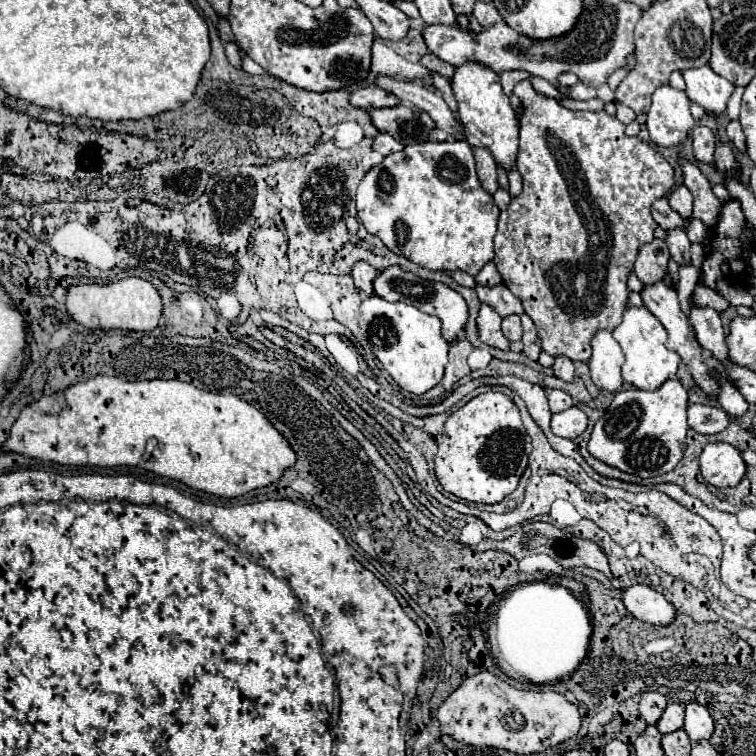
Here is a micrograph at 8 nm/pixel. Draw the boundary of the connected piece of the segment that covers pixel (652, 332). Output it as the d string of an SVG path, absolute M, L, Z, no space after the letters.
M644 306L626 308L624 316L622 316L622 324L616 326L612 334L614 334L616 342L622 346L622 352L626 356L626 362L622 366L622 378L626 382L630 382L632 386L636 386L640 390L656 390L656 388L662 386L662 382L676 376L680 356L674 350L668 350L664 346L666 338L668 338L666 328Z

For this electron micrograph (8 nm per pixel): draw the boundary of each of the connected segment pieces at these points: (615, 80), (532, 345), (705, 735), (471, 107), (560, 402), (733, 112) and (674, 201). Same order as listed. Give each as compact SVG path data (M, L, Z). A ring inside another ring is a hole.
M632 52L630 54L630 58L626 60L626 66L622 66L622 68L618 68L610 78L608 78L608 86L612 88L612 90L616 90L618 88L618 84L626 78L626 74L632 70L632 66L634 66L634 62L636 62L636 54Z
M522 314L522 326L524 326L524 336L522 336L522 342L524 342L524 354L532 360L538 360L538 354L540 354L540 338L538 338L538 332L534 328L534 322L530 316Z
M692 702L686 706L686 718L684 718L684 730L690 736L692 742L708 740L714 732L714 720L706 706Z
M466 62L454 70L450 82L458 102L458 118L468 136L468 144L488 148L496 162L508 170L516 162L518 152L518 118L510 106L508 94L504 94L500 76L480 62Z
M550 390L548 400L550 400L550 410L552 412L562 412L562 410L568 410L568 408L574 406L574 400L564 390Z
M736 88L734 90L734 94L730 96L730 102L728 102L728 116L730 116L730 120L736 120L738 118L738 114L740 114L740 100L742 100L742 92L744 92L744 88Z
M682 184L678 188L674 188L668 196L668 202L670 202L670 208L676 210L678 214L682 214L682 218L690 218L692 216L692 194L690 190Z

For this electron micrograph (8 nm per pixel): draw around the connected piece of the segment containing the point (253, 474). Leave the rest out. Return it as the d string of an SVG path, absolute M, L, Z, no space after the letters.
M106 374L76 382L62 392L26 404L12 426L4 448L64 466L138 466L224 498L238 498L250 490L270 486L296 462L290 442L274 430L264 414L236 394L206 392L180 380L126 382Z

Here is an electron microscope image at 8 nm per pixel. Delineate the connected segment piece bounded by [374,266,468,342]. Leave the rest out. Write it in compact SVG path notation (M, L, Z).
M388 266L386 270L382 270L378 274L378 278L374 280L374 294L388 300L388 302L400 300L400 302L416 306L418 310L422 310L426 314L438 316L442 320L442 336L444 336L446 342L456 340L460 330L464 328L466 320L468 320L468 306L456 290L452 290L446 284L440 284L440 282L426 282L426 280L418 278L416 274L402 270L400 266Z

